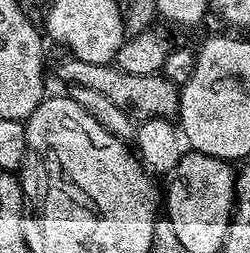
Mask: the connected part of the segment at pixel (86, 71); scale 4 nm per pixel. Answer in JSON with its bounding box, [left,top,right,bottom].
[56,55,181,118]

